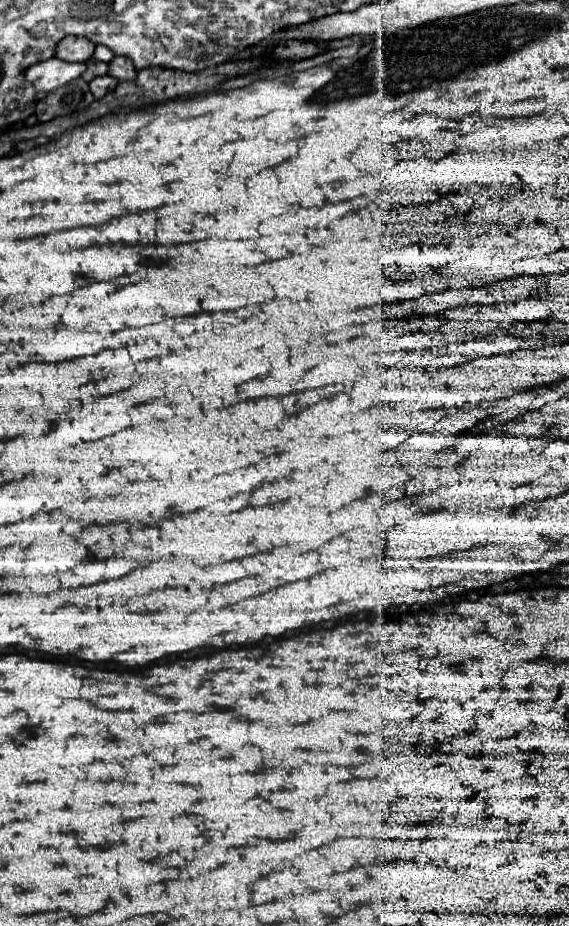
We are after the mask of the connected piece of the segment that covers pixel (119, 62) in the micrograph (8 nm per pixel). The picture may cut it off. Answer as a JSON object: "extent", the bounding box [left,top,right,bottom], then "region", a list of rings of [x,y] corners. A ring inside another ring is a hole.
{"extent":[109,57,137,81],"region":[[[113,57],[113,61],[109,63],[109,75],[115,77],[117,81],[135,81],[135,77],[137,77],[137,69],[133,67],[131,59]]]}

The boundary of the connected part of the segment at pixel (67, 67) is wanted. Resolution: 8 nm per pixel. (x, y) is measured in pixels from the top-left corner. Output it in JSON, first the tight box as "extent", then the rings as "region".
{"extent":[27,57,87,93],"region":[[[53,57],[53,59],[47,59],[43,63],[29,67],[27,81],[33,83],[33,87],[39,93],[49,93],[49,91],[55,91],[55,89],[63,87],[65,83],[81,77],[85,69],[87,69],[85,63],[67,63],[63,59]]]}

